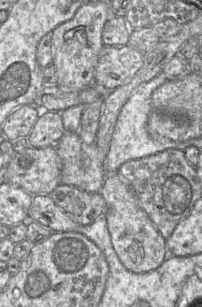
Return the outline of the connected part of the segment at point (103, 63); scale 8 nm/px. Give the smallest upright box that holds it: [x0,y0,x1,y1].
[94,44,144,91]

